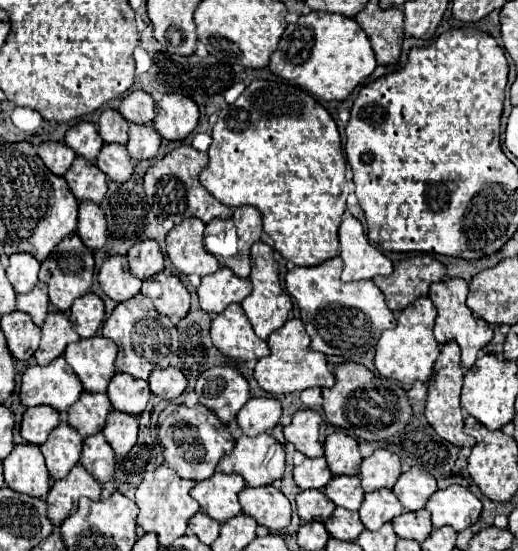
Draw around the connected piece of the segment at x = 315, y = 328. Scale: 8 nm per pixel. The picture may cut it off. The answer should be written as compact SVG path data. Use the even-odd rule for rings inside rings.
M333 257L317 267L293 267L285 277L285 287L299 305L301 321L311 337L311 347L325 355L339 355L359 363L361 357L375 351L381 333L395 327L397 321L373 281L343 283L341 269L341 257Z

